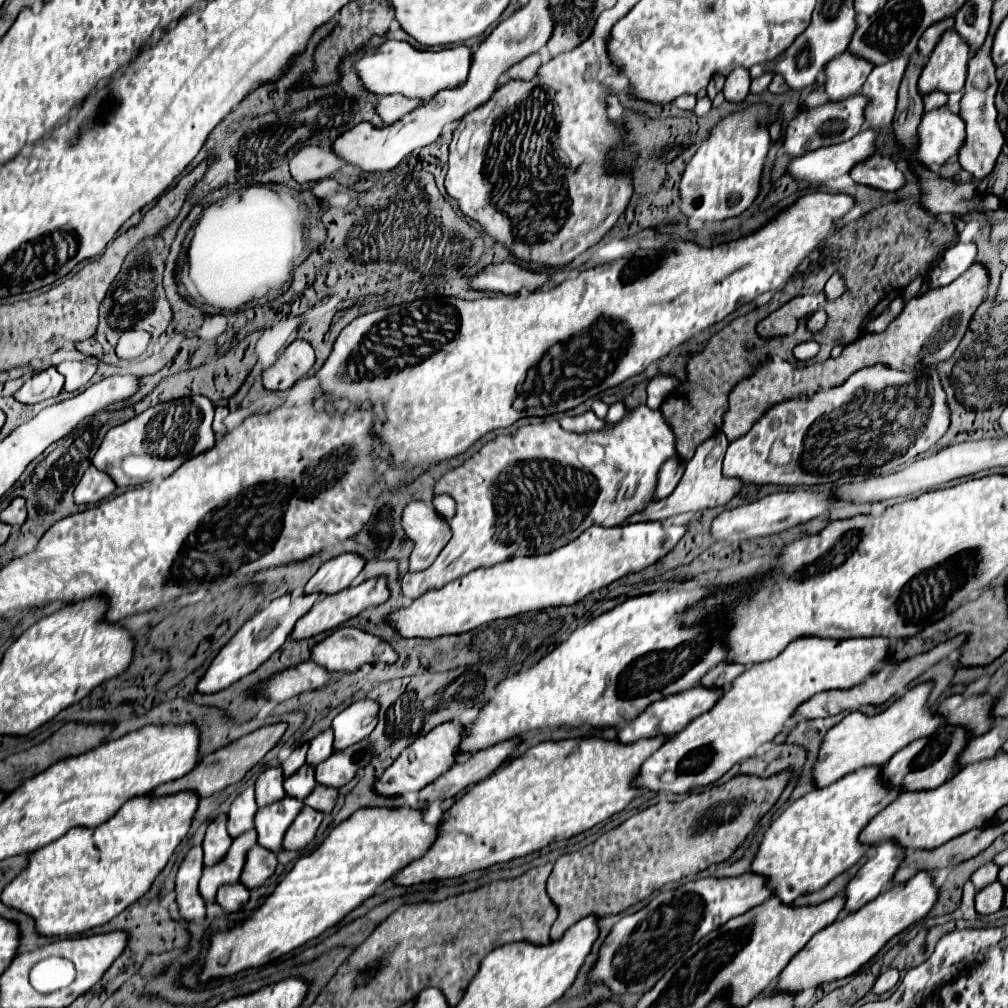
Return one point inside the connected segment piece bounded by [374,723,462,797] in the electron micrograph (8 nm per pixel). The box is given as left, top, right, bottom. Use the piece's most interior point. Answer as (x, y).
(428, 757)

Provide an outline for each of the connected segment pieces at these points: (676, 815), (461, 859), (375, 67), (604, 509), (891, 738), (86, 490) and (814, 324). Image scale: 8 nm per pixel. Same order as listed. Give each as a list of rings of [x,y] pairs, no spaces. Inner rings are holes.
[[[788,771],[768,779],[736,775],[724,785],[714,785],[702,793],[690,793],[684,801],[656,803],[606,831],[582,851],[562,855],[554,863],[546,887],[558,909],[550,941],[558,941],[568,927],[588,915],[602,919],[606,915],[622,913],[664,883],[680,881],[714,863],[726,861],[762,815],[776,803],[788,779]]]
[[[602,737],[566,739],[558,743],[540,743],[524,751],[522,755],[512,757],[496,773],[476,783],[464,797],[460,797],[450,809],[442,813],[436,829],[436,841],[424,853],[424,857],[412,861],[394,875],[394,885],[412,887],[418,883],[456,879],[478,869],[488,869],[496,863],[508,863],[518,857],[526,857],[534,851],[544,849],[552,841],[570,839],[572,835],[580,835],[592,829],[600,821],[622,811],[634,799],[638,789],[632,787],[632,777],[664,741],[666,739],[660,737],[622,745],[616,743],[616,739],[606,741]]]
[[[386,41],[376,49],[368,49],[354,63],[354,73],[362,81],[362,87],[378,97],[400,93],[410,99],[426,99],[446,87],[462,85],[470,71],[470,59],[472,49],[466,45],[446,47],[440,51],[418,51],[404,41]]]
[[[646,405],[626,411],[626,415],[614,423],[612,429],[578,435],[564,431],[558,421],[550,419],[544,423],[522,425],[514,435],[498,435],[464,465],[448,471],[434,485],[434,495],[450,495],[456,501],[456,515],[450,521],[452,537],[432,567],[420,573],[404,575],[404,605],[410,605],[428,589],[444,587],[474,569],[492,567],[518,555],[538,555],[560,549],[580,537],[580,533],[590,525],[620,525],[632,513],[638,513],[650,503],[660,465],[668,457],[678,457],[674,445],[674,433],[666,425],[660,411],[650,411]]]
[[[930,681],[922,683],[874,717],[864,717],[858,711],[848,713],[838,725],[828,729],[828,733],[824,735],[816,765],[812,767],[812,783],[822,789],[862,767],[882,767],[894,753],[898,753],[912,741],[934,735],[936,729],[944,725],[944,719],[934,713],[934,707],[926,709],[930,689],[932,689]]]
[[[90,465],[82,477],[82,481],[76,485],[74,501],[78,505],[92,505],[98,503],[114,493],[116,485],[110,475],[98,471],[94,465]]]
[[[818,310],[809,317],[806,322],[806,326],[809,331],[816,333],[820,331],[827,321],[827,314],[824,310]]]

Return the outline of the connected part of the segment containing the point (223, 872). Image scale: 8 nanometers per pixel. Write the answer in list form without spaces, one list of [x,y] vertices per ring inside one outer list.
[[[250,829],[248,833],[242,833],[240,837],[234,839],[232,847],[228,849],[226,857],[212,865],[212,867],[204,867],[202,879],[200,879],[200,895],[206,901],[214,901],[216,891],[220,885],[232,885],[238,883],[242,867],[244,867],[244,859],[246,859],[246,851],[256,843],[256,829]]]

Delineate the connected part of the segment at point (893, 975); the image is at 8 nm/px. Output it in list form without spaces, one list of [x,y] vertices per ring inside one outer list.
[[[890,967],[890,969],[886,969],[884,973],[880,973],[880,977],[876,979],[876,983],[874,983],[872,991],[874,991],[876,995],[880,995],[880,993],[890,991],[896,983],[898,983],[898,969]]]

